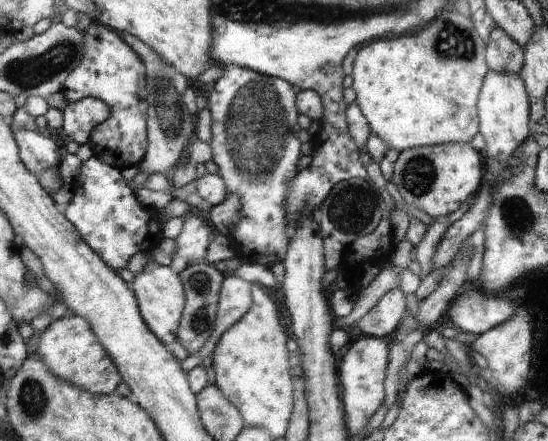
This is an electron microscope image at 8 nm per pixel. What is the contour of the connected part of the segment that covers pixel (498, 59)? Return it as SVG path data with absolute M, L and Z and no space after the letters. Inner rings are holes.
M496 25L487 37L485 59L488 69L519 74L524 62L524 48Z

